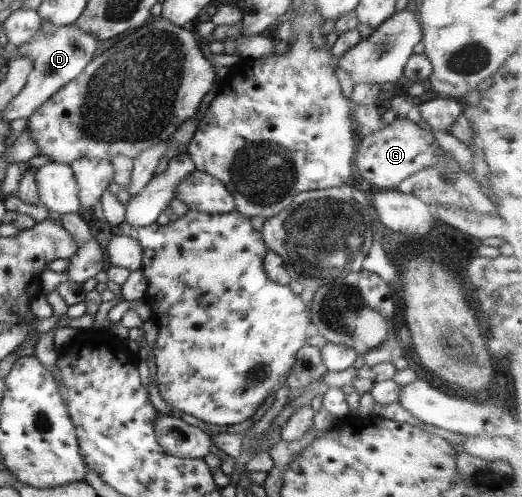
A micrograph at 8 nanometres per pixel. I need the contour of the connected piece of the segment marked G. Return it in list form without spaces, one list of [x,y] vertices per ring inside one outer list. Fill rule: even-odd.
[[[397,117],[382,130],[370,135],[365,135],[356,150],[356,158],[353,158],[353,170],[358,172],[358,178],[366,180],[368,184],[376,188],[396,189],[398,184],[411,174],[432,166],[441,160],[441,156],[447,152],[438,146],[433,136],[421,130],[410,120]]]

